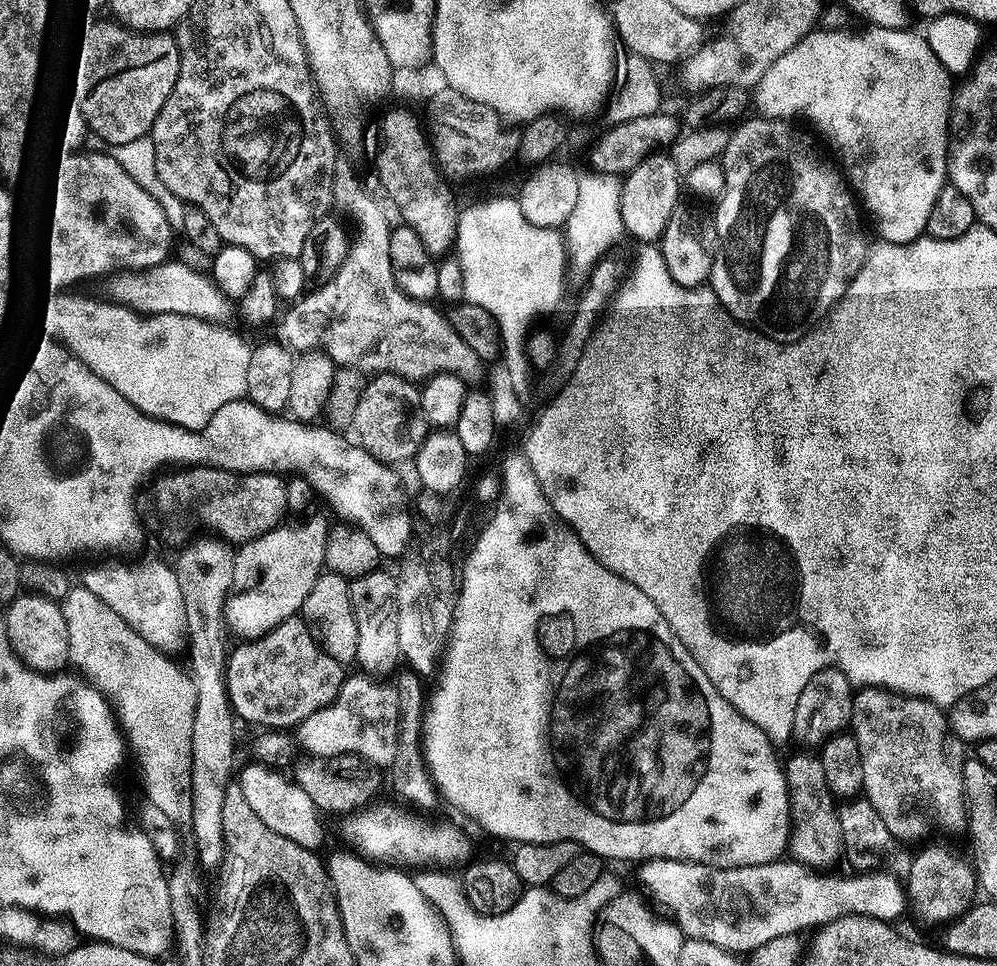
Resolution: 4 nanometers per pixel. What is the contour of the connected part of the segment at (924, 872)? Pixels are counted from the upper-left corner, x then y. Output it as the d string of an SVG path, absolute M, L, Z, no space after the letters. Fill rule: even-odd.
M928 848L911 857L907 865L906 904L922 923L944 926L972 907L978 896L978 877L973 865L965 860L944 848Z

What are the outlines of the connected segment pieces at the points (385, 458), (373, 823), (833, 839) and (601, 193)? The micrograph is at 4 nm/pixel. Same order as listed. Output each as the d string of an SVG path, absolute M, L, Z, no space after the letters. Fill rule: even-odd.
M394 374L373 375L358 398L352 428L359 445L384 464L400 466L403 460L411 461L430 431L426 414L422 414L420 388Z
M373 803L341 819L344 820L340 824L341 834L364 859L381 866L403 866L408 870L456 870L473 859L472 840L458 825L448 820L427 820L411 812L408 809L411 807L396 803Z
M800 750L797 756L783 761L784 777L788 783L788 829L787 851L791 859L813 870L828 870L845 855L842 826L837 801L826 786L826 774L822 771L819 755L812 756L808 750Z
M588 170L588 173L583 173L580 176L580 181L578 182L578 203L574 205L574 214L570 214L570 218L568 219L568 223L564 225L562 229L562 235L566 241L566 260L570 265L571 271L572 268L577 272L581 278L587 277L588 274L592 271L593 268L596 267L602 260L602 258L607 257L609 255L608 248L612 248L616 243L619 242L620 239L625 239L626 233L624 231L624 223L622 222L622 214L620 213L620 186L622 180L619 175L610 173L610 172L598 172L595 170Z

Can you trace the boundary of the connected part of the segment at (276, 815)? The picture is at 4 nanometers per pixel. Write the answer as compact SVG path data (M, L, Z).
M250 762L240 774L238 774L237 784L245 795L246 802L249 803L254 814L261 818L270 830L276 834L289 838L292 842L297 842L304 849L319 851L326 840L326 832L322 824L322 814L314 806L310 796L301 787L297 786L294 780L284 778L278 774L279 771L266 767L257 762Z

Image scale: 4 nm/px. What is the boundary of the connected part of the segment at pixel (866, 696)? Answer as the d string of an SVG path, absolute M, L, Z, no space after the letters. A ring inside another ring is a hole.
M860 688L852 697L852 718L850 721L850 735L858 742L858 754L862 754L863 795L872 803L874 810L878 810L878 818L886 822L886 830L896 836L897 841L924 840L927 836L952 836L955 832L963 833L968 826L968 814L964 803L964 787L962 786L962 770L966 759L965 741L952 735L948 727L948 717L945 709L923 700L917 696L902 696L898 692L889 692L887 688Z

